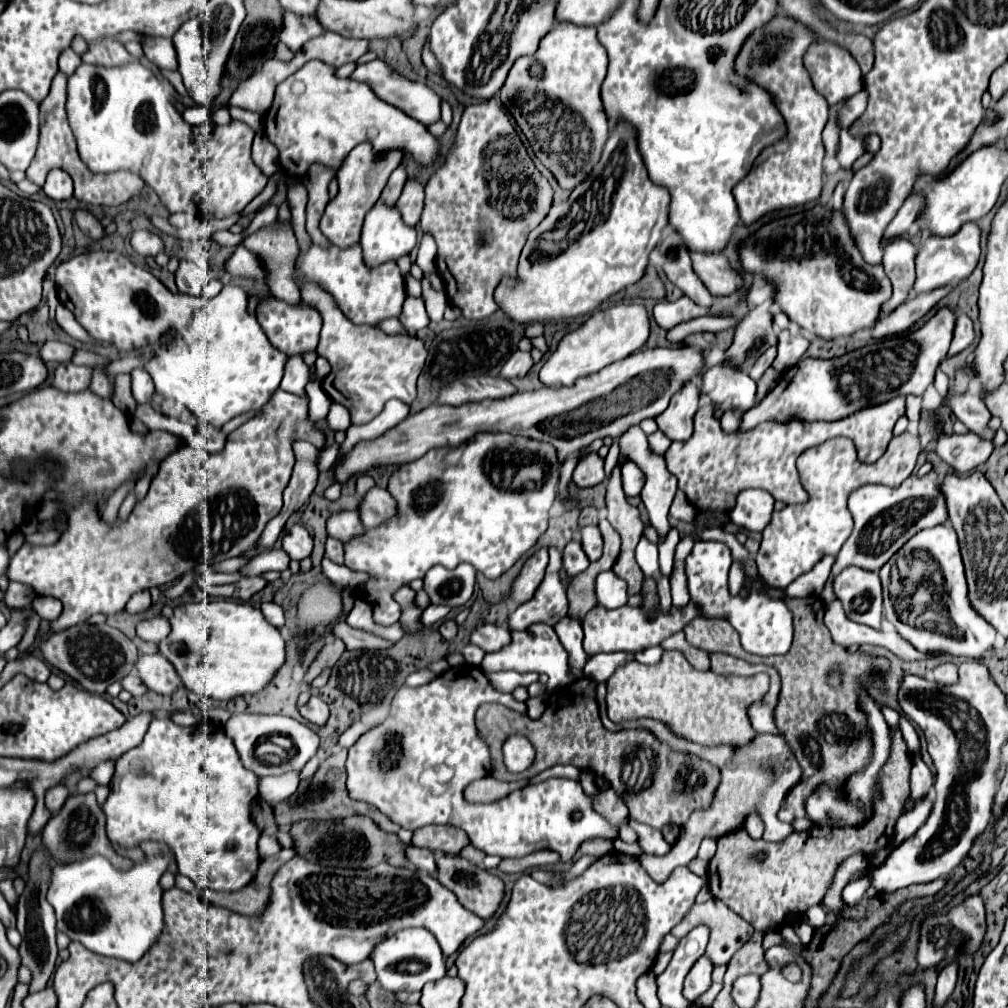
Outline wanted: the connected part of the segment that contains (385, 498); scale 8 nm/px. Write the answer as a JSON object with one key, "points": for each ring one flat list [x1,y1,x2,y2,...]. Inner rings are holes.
{"points":[[374,486,364,496,358,512,360,512,360,520,362,520,364,528,376,528,382,522,388,522,392,516,398,514,398,504,390,496,388,490]]}

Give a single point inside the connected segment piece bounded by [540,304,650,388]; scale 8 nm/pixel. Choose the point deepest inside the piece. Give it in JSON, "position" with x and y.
{"position":[607,336]}

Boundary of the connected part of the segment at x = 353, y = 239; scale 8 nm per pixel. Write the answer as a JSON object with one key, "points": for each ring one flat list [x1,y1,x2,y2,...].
{"points":[[358,144,348,156,346,162,342,164,342,170,338,170,336,180,338,180,338,194,334,200,328,202,322,220,320,220,320,232,338,248,352,248,360,242,360,234,362,234,362,222,366,212,372,208,372,204,380,198,382,188,388,182,388,176,392,174,392,170,398,168,402,160,402,152,394,150,390,154,380,154,374,156,372,154,372,146,370,144]]}

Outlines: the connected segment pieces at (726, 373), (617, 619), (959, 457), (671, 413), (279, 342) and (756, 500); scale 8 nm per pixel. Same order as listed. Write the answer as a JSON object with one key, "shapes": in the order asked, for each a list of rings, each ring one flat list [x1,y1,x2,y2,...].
{"shapes":[[[718,364,704,372,700,394,706,394,714,404,732,400,734,408,746,412,756,404,756,382,748,374]],[[690,602,684,610,672,608,672,614,666,616,662,610,658,614,658,622,646,622,642,610,632,608,632,606,622,606,616,610,608,610,604,606,594,606,582,620,582,628,584,628,584,650,588,656,600,654,600,652,620,652,620,650,634,650,640,652,648,646,654,644,662,644,666,638,670,638,672,634,676,634,678,630,682,630,692,618,700,616,698,608]],[[952,434,942,436,930,446,944,462,948,462,958,474,968,474,976,466,984,464,992,454,992,444,982,442,976,434]],[[688,382,678,394,674,394,670,406,656,418,656,424,672,442,686,442,694,432,696,410,698,386]],[[256,296,258,306,256,306,256,318,260,322,260,326,264,328,270,344,278,350,282,350,284,354,302,354,308,350,314,350,318,346,318,334,322,328,322,316,320,312,306,304,304,300,300,300,298,304,288,304,286,300,280,300,276,296]],[[742,490,734,510,728,514,730,522,748,532,764,532,774,512,774,498,766,490]]]}

